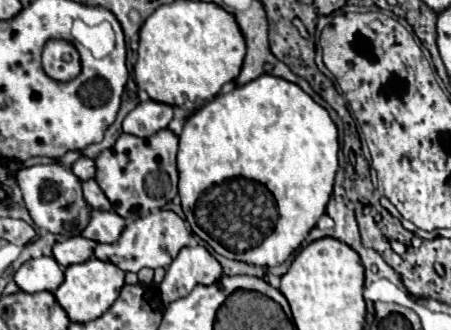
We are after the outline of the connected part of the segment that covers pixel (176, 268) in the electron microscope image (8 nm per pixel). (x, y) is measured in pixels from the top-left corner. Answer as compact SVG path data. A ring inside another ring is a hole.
M186 246L166 270L162 284L158 286L164 304L184 298L194 286L210 286L224 276L222 264L204 246Z

